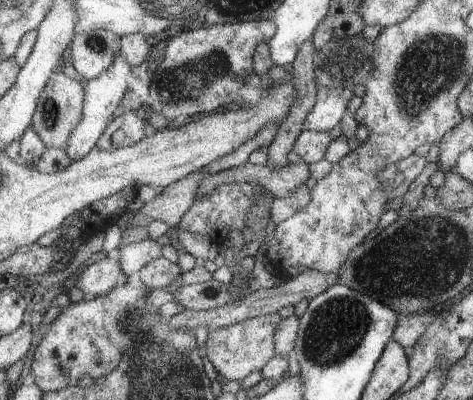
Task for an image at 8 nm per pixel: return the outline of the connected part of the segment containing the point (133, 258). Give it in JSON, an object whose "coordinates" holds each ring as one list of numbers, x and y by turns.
{"coordinates":[[152,239,122,245,119,248,120,259,118,261,122,275,128,278,144,268,152,259,162,256,162,247]]}

